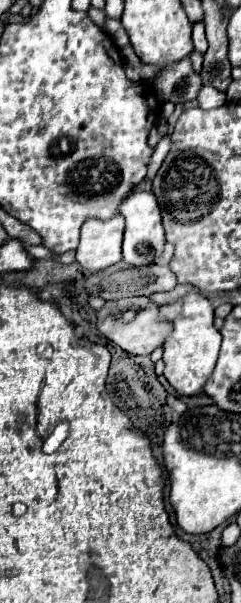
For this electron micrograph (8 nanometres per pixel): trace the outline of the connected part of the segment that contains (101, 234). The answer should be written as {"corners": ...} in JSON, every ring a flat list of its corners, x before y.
{"corners":[[121,214,109,220,91,218,81,226,81,242,77,248,77,262,89,270,99,272,121,262,125,220]]}

